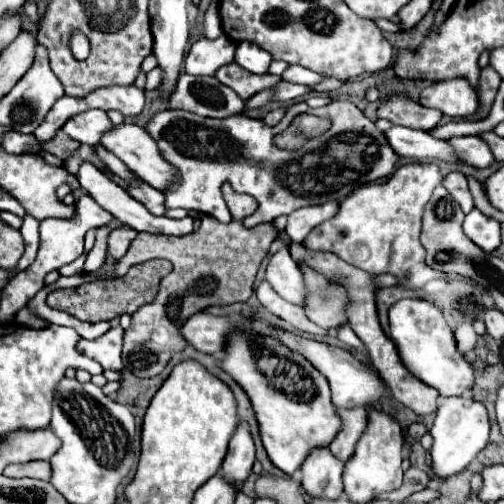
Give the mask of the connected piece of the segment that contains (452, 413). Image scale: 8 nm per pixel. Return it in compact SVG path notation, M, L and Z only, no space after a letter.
M449 397L437 409L437 417L429 433L433 437L433 445L429 449L431 471L435 477L447 479L451 475L461 473L477 457L477 453L487 445L487 439L489 439L487 411L481 403L469 397Z

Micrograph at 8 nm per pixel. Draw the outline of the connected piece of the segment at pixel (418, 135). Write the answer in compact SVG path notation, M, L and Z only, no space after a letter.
M391 127L385 131L389 145L393 145L395 153L401 157L411 159L433 159L433 161L445 161L445 163L465 163L453 149L447 145L447 141L439 141L433 135L425 131L415 129L403 129L403 127Z

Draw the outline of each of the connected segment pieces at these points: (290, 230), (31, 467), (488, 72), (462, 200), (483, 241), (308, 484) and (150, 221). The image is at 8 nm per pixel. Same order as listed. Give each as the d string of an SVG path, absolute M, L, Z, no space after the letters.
M329 201L329 203L323 203L323 205L313 205L313 207L297 209L297 211L293 211L287 217L285 233L291 237L291 241L301 243L313 227L317 227L325 219L331 219L337 213L337 209L339 209L339 203L335 203L335 201Z
M29 461L23 465L9 465L3 475L7 477L33 477L33 479L51 479L51 465L47 461Z
M485 67L485 69L481 71L479 83L477 83L477 91L479 91L481 105L479 105L479 109L477 109L475 115L463 117L463 121L479 121L479 119L485 119L485 117L489 115L491 105L493 105L493 99L495 99L497 89L499 89L499 83L501 83L501 77L499 77L493 69Z
M453 171L453 173L449 173L449 175L445 177L443 185L445 185L445 189L451 193L451 197L461 205L461 211L463 211L463 213L469 213L469 211L473 209L473 197L471 197L471 193L469 193L465 175Z
M473 209L465 217L463 233L485 253L493 253L501 243L499 223L491 221L489 217L483 217L483 213L479 213L479 209Z
M315 447L301 465L303 489L311 497L339 499L343 493L343 475L345 463L339 461L329 447Z
M83 163L81 169L79 169L79 185L103 207L107 209L113 217L117 217L119 221L123 221L123 225L129 225L131 229L135 231L145 231L145 233L153 233L153 235L189 235L193 231L193 219L191 217L185 217L185 219L169 219L169 217L157 217L153 213L149 213L145 209L145 205L141 205L139 201L135 201L123 187L119 187L117 183L113 183L107 175L103 175L97 167L93 167L91 163Z

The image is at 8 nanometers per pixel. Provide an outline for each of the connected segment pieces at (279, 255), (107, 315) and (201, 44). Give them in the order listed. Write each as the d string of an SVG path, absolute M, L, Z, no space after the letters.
M287 247L279 249L271 257L271 261L267 265L265 281L285 301L295 303L295 305L303 305L303 293L305 293L305 289L303 289L303 275L299 273L299 267L295 267L295 261L291 259Z
M151 259L139 265L129 267L125 277L117 277L111 281L91 281L77 289L57 289L55 293L49 293L47 305L59 311L65 311L81 321L111 321L123 313L133 315L139 307L151 303L157 297L159 281L171 273L171 263L165 259Z
M227 35L217 39L199 39L193 43L185 59L185 69L191 75L215 75L217 69L233 63L235 49L237 45L227 39Z

